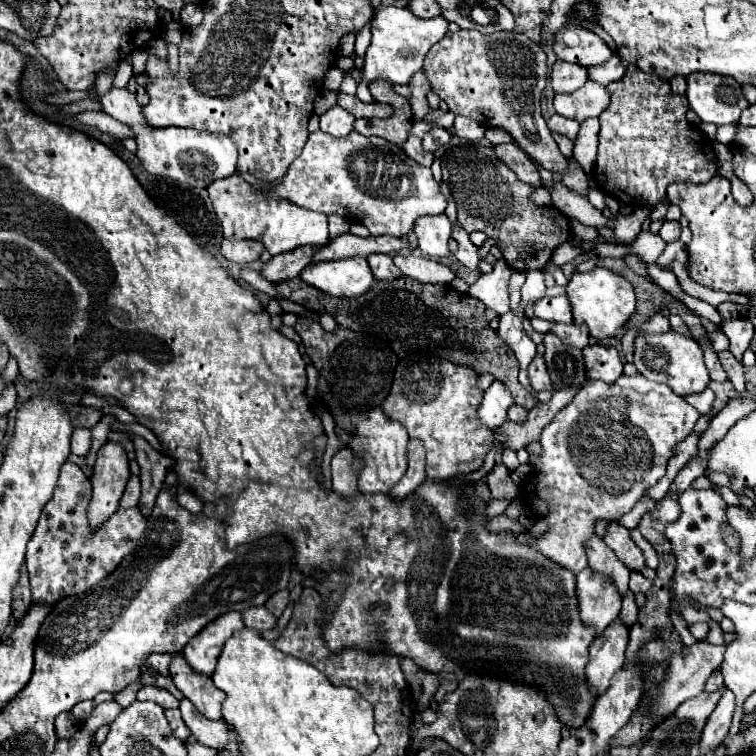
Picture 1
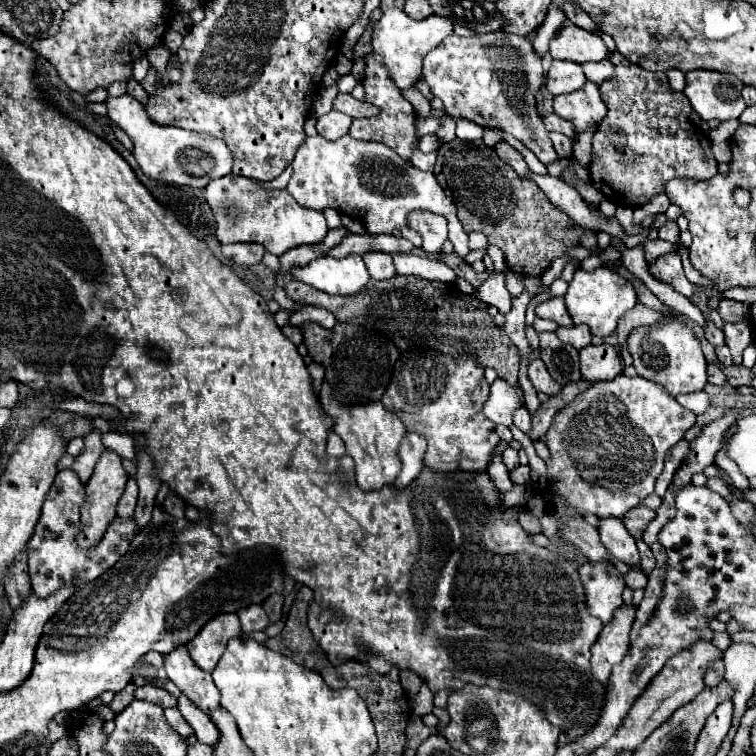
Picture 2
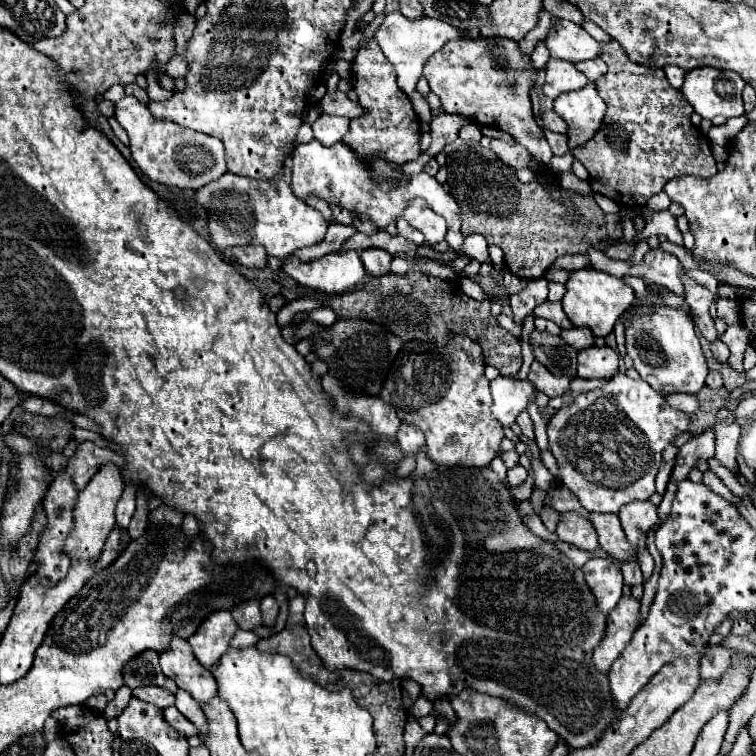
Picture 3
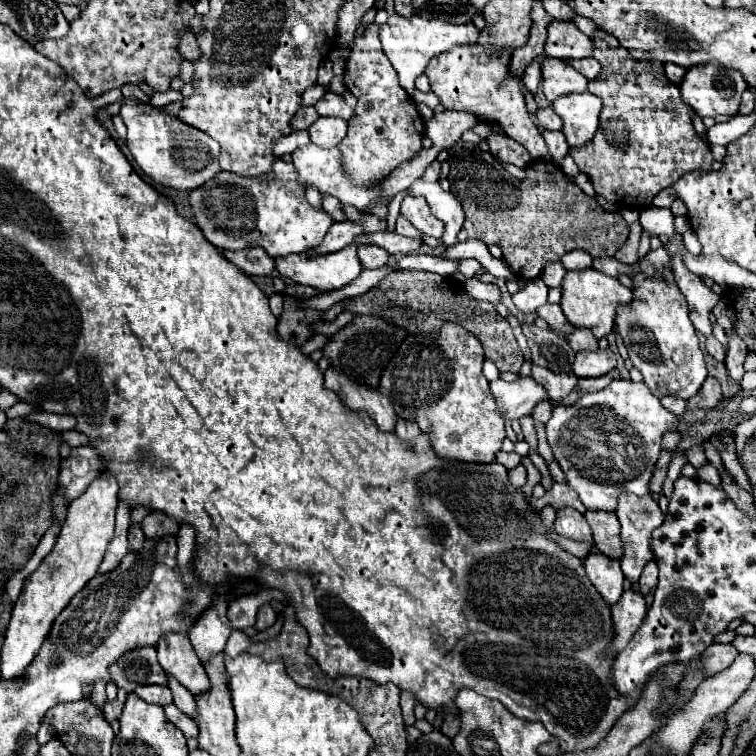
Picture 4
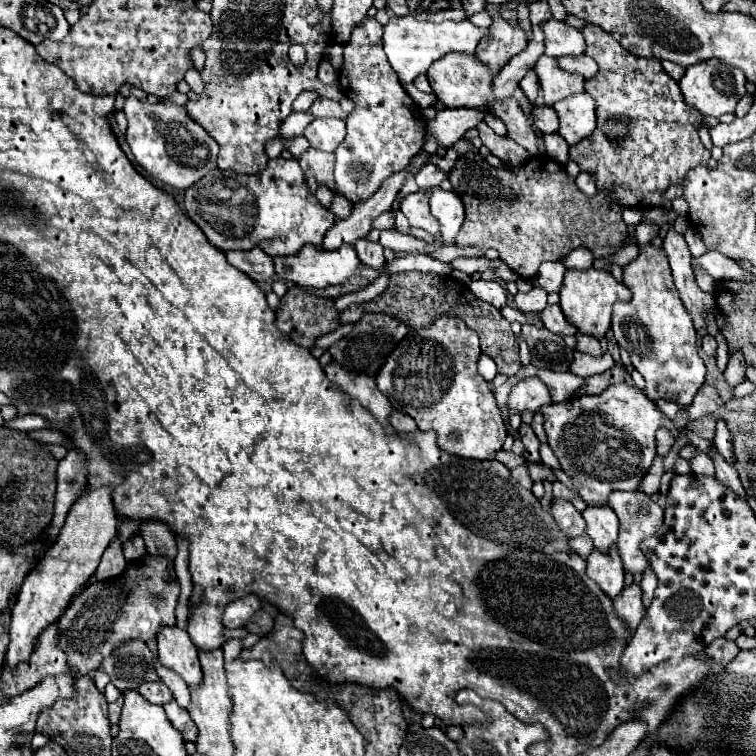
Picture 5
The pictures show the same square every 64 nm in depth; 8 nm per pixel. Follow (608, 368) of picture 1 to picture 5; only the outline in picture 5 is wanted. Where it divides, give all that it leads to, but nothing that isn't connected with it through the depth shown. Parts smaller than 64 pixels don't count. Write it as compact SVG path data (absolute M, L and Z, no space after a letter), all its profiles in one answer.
M574 352L574 360L570 364L570 372L580 376L580 378L590 378L594 374L602 374L606 372L608 368L612 368L614 360L610 354L604 354L600 358L594 358L594 356L588 356L588 354L582 354L582 352Z

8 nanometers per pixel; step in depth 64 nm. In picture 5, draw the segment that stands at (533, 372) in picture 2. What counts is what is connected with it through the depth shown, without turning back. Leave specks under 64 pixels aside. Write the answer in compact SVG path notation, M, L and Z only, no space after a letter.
M540 368L537 377L548 386L550 396L554 402L564 402L570 400L576 392L576 388L580 390L580 386L586 384L586 380L580 380L578 376L570 371L554 372L547 368Z

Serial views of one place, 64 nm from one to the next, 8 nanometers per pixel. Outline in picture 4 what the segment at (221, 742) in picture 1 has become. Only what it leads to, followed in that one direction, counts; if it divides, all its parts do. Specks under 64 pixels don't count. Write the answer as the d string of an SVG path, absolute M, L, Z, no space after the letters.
M166 674L168 676L168 688L172 690L172 694L174 694L174 704L184 712L184 714L188 714L188 716L196 716L196 702L194 702L194 696L178 682L178 680L174 680L174 676L170 676L170 674Z

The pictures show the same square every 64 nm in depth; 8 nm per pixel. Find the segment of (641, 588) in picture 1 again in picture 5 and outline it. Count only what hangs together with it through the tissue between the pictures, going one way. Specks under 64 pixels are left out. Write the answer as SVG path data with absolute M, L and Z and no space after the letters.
M612 492L608 506L616 512L616 516L620 520L620 534L618 534L618 542L616 544L618 544L624 568L630 570L632 574L644 572L648 568L648 560L642 554L642 550L640 550L640 542L646 536L652 536L662 526L662 518L664 518L662 508L656 502L652 502L650 496L646 496L642 492Z

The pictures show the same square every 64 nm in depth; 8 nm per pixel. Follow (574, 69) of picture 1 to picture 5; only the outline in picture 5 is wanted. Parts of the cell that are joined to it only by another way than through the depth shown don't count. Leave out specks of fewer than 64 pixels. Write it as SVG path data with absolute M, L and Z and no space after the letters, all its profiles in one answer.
M542 54L534 66L534 72L538 76L540 88L544 92L544 100L548 106L552 106L554 102L584 92L584 78L578 74L570 74L564 72L556 66L554 58Z

